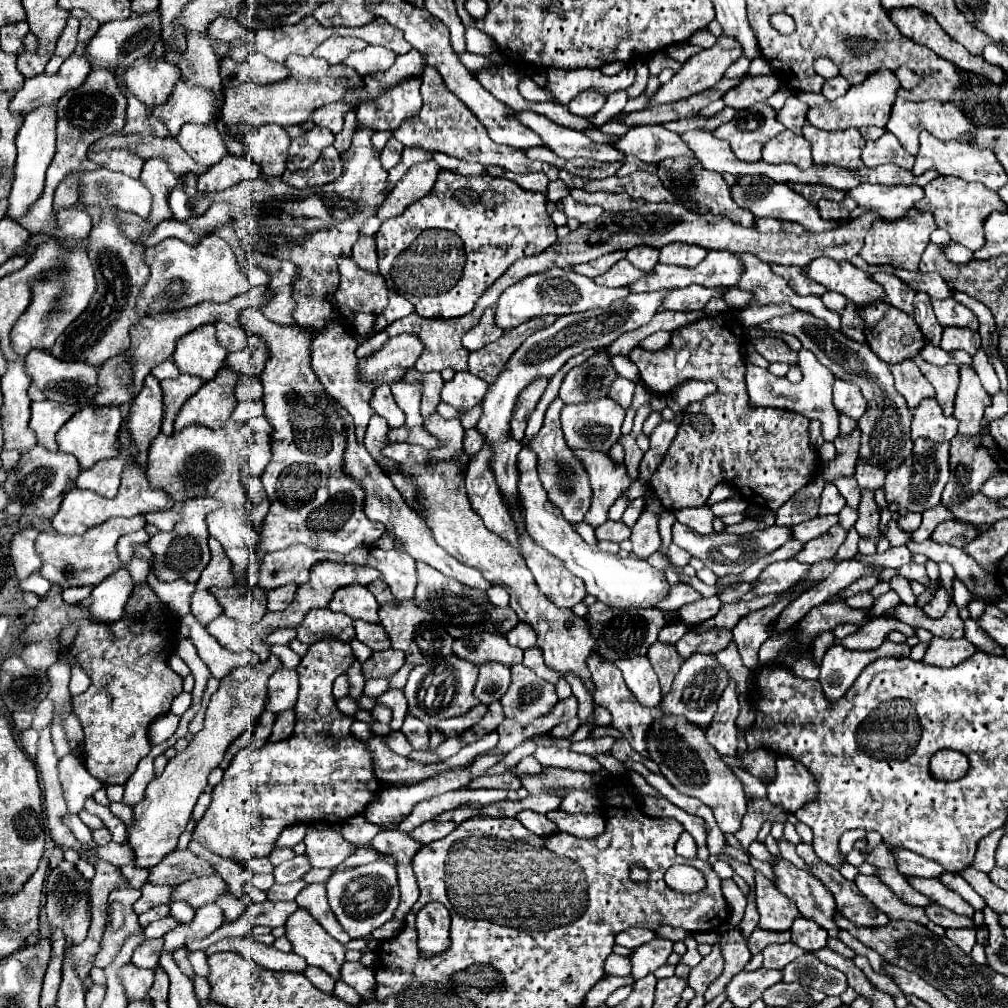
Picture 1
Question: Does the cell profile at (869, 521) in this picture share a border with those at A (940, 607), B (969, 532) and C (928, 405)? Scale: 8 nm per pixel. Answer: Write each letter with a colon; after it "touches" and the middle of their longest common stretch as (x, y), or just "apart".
A: apart
B: apart
C: apart

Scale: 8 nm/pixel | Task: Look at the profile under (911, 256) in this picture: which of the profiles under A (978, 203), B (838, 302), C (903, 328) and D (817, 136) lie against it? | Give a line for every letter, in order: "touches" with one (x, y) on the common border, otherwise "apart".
A: touches (930, 213)
B: apart
C: apart
D: apart

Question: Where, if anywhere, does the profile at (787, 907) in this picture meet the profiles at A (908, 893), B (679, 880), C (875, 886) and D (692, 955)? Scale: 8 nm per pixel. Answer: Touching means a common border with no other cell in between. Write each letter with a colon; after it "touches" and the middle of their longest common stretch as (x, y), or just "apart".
A: apart
B: apart
C: apart
D: apart

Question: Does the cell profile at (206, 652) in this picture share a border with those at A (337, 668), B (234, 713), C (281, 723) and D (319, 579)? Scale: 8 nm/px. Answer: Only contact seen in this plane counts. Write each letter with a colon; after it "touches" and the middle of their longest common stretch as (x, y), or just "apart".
A: apart
B: touches (233, 669)
C: apart
D: touches (256, 654)

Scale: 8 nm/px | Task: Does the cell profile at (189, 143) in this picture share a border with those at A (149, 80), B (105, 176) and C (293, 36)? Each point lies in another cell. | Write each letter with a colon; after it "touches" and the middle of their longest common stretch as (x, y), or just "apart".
A: apart
B: apart
C: apart

